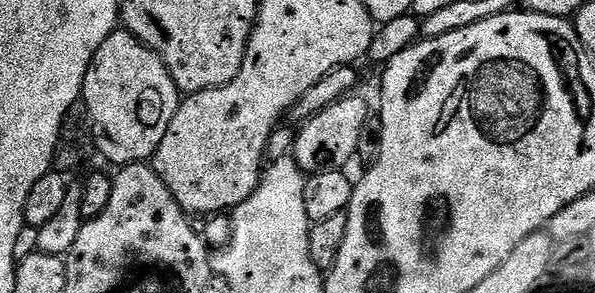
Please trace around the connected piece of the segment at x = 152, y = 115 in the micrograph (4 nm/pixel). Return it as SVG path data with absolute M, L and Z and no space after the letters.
M115 30L96 50L88 66L88 74L80 85L80 100L85 104L88 114L96 125L97 155L111 160L114 166L146 162L158 151L160 142L180 107L180 93L168 66L152 51L147 44L142 44L132 33Z

